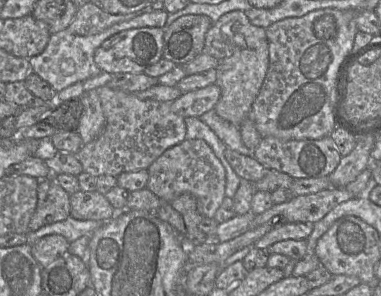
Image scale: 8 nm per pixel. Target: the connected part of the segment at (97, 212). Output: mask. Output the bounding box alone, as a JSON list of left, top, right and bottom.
[70,190,114,220]

